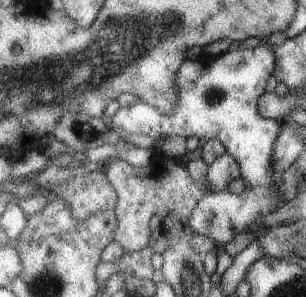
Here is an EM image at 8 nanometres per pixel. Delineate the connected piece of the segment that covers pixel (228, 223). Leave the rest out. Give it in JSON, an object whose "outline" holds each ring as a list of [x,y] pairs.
{"outline":[[[264,42],[251,49],[229,48],[206,62],[186,59],[176,73],[177,101],[169,113],[140,100],[133,106],[120,108],[108,121],[124,142],[128,136],[145,134],[154,138],[176,135],[186,140],[196,136],[218,139],[225,144],[227,152],[240,165],[247,190],[242,195],[228,191],[204,195],[189,220],[192,230],[212,239],[216,250],[232,242],[236,233],[245,231],[260,214],[264,216],[282,206],[279,204],[282,174],[273,167],[273,152],[283,124],[280,120],[264,118],[259,113],[262,94],[258,94],[264,92],[260,90],[260,78],[274,76],[276,60],[275,50]]]}

